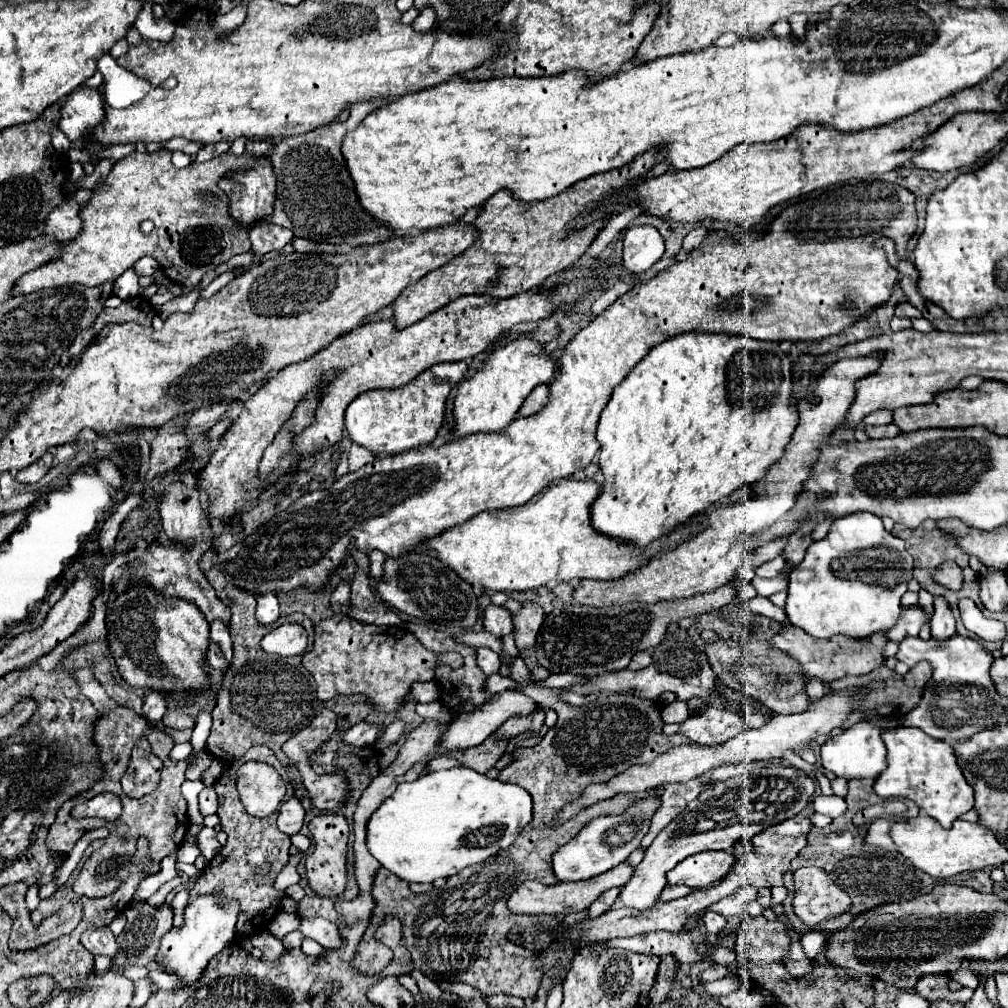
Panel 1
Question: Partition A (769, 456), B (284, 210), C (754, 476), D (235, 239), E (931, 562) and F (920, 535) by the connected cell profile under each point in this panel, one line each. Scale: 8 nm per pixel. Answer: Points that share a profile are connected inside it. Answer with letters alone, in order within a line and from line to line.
A C
B
D
E F

